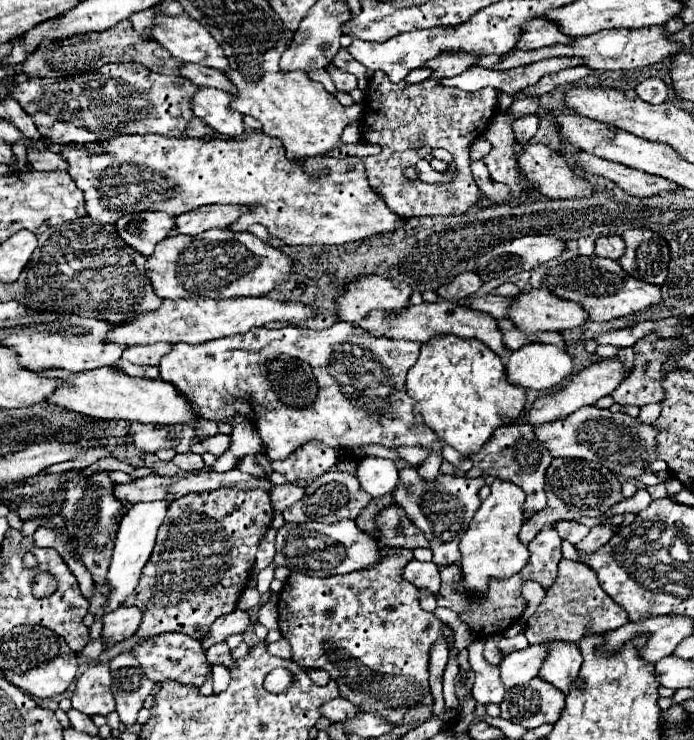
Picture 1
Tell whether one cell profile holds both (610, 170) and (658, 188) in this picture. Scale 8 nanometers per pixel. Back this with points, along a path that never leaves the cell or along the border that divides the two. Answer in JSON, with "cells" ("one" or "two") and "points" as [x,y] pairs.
{"cells":"one","points":[[629,180],[653,188]]}

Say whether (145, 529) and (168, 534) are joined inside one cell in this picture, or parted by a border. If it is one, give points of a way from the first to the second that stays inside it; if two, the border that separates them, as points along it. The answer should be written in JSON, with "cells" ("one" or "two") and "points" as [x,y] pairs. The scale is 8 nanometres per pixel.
{"cells":"two","points":[[124,605],[128,595],[131,595],[139,585],[144,567],[151,557],[158,529],[164,522],[170,503]]}

